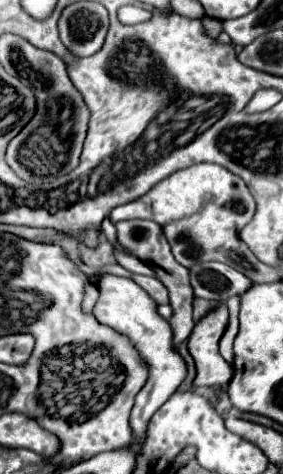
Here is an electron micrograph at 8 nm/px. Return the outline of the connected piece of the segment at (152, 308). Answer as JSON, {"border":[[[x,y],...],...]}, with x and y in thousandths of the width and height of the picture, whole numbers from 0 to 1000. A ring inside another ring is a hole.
{"border":[[[367,578],[346,595],[346,612],[353,612],[353,629],[346,629],[325,662],[346,671],[346,679],[417,696],[424,705],[445,705],[473,722],[495,751],[516,755],[516,768],[530,776],[530,797],[509,810],[509,819],[495,823],[495,831],[481,835],[481,852],[459,873],[459,899],[466,899],[473,916],[502,920],[516,911],[516,895],[537,882],[537,873],[643,810],[664,781],[657,781],[643,751],[629,747],[629,738],[615,730],[615,705],[608,705],[594,675],[580,675],[558,662],[558,641],[530,624],[516,624],[516,612],[502,612],[466,586],[431,586],[431,582],[403,582],[403,578]]]}

